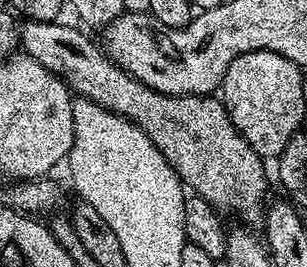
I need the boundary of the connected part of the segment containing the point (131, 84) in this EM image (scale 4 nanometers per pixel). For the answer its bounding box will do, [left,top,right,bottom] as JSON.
[20,20,268,216]

